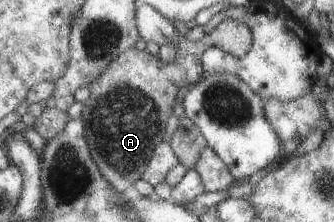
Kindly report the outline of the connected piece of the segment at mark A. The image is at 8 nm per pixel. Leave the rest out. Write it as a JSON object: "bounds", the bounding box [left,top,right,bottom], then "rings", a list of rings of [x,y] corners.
{"bounds":[80,18,251,192],"rings":[[[226,18],[197,42],[181,36],[174,47],[173,60],[165,65],[157,56],[148,54],[146,49],[129,47],[110,61],[106,69],[87,85],[89,96],[81,103],[80,115],[85,121],[85,138],[100,175],[116,192],[122,192],[141,179],[152,150],[162,142],[176,95],[202,78],[201,53],[214,46],[234,57],[240,57],[251,46],[250,30],[244,23]]]}

